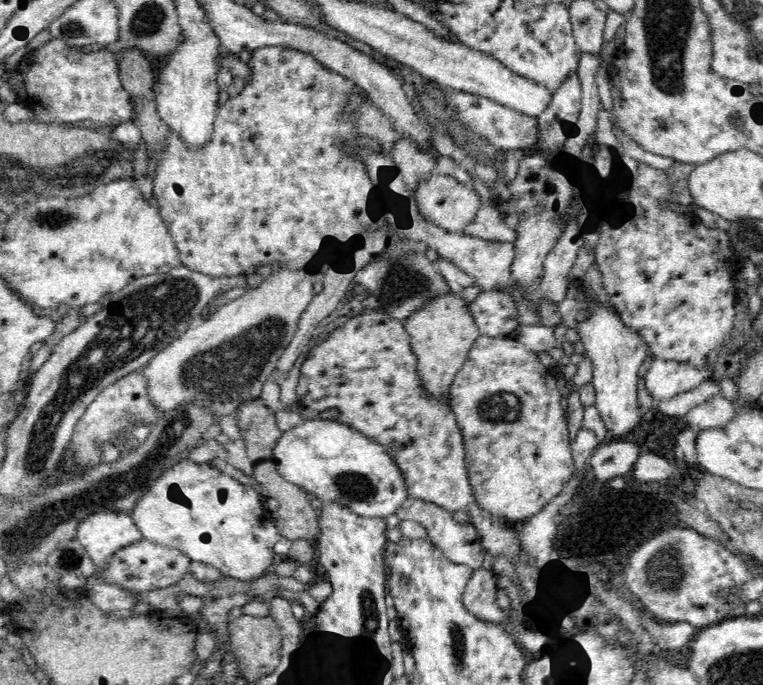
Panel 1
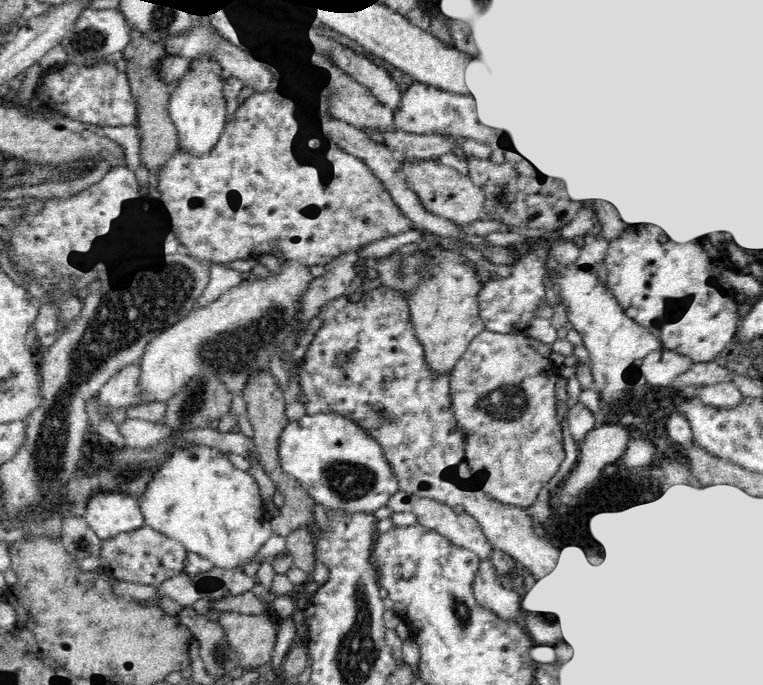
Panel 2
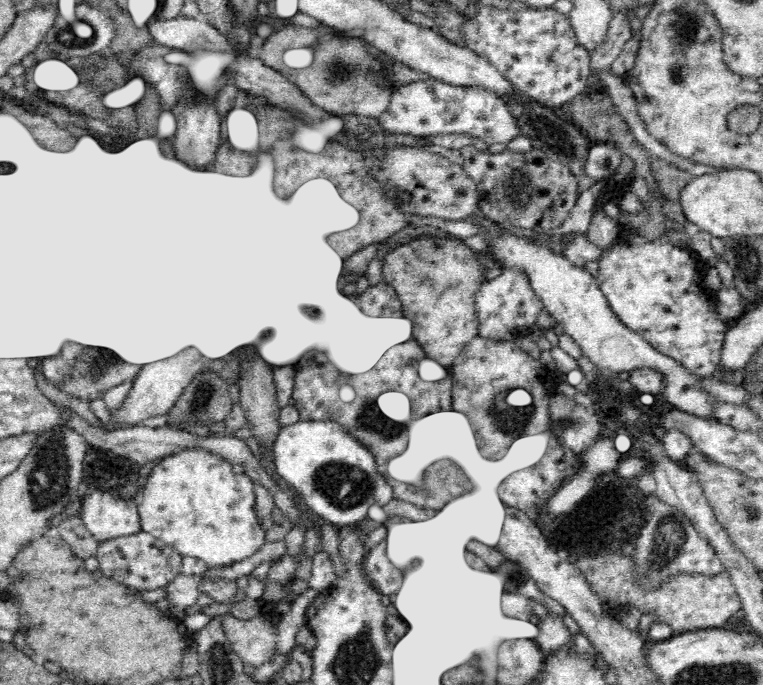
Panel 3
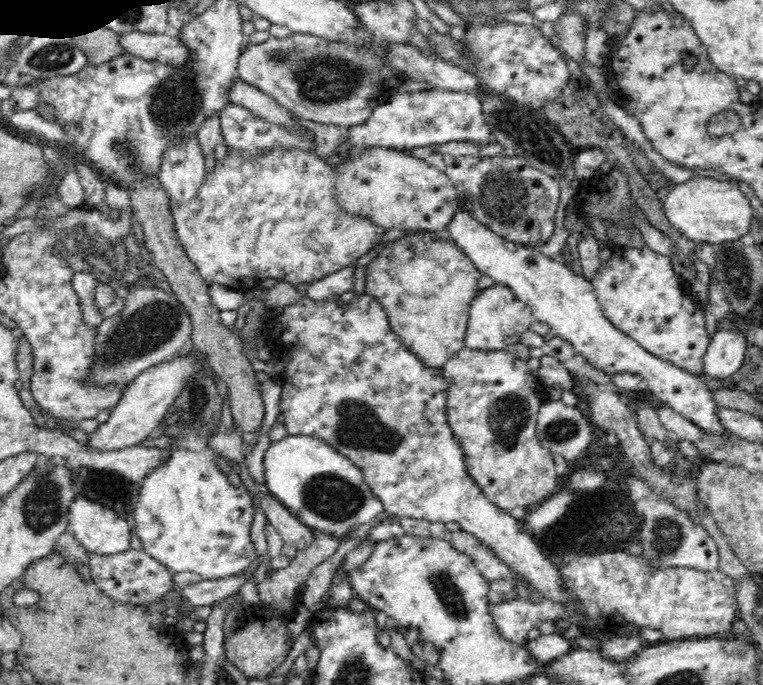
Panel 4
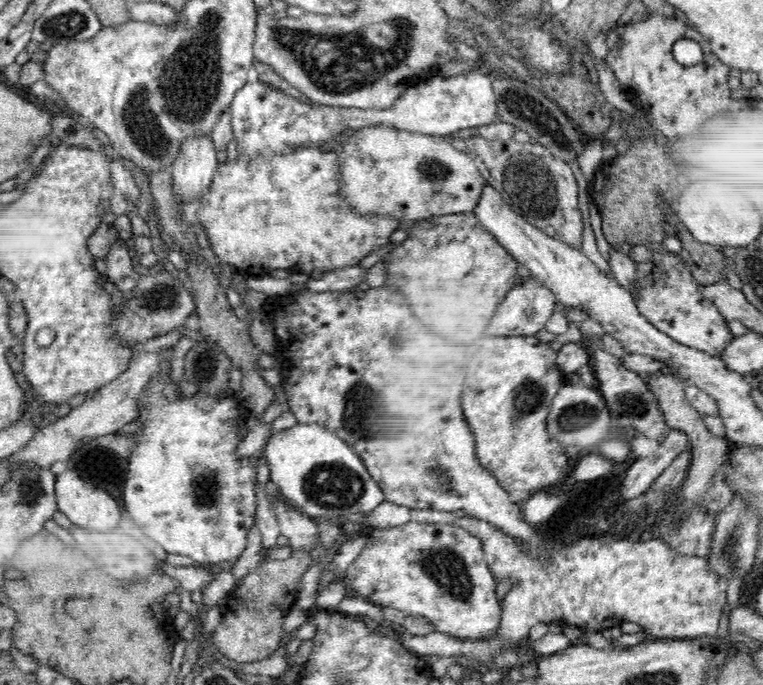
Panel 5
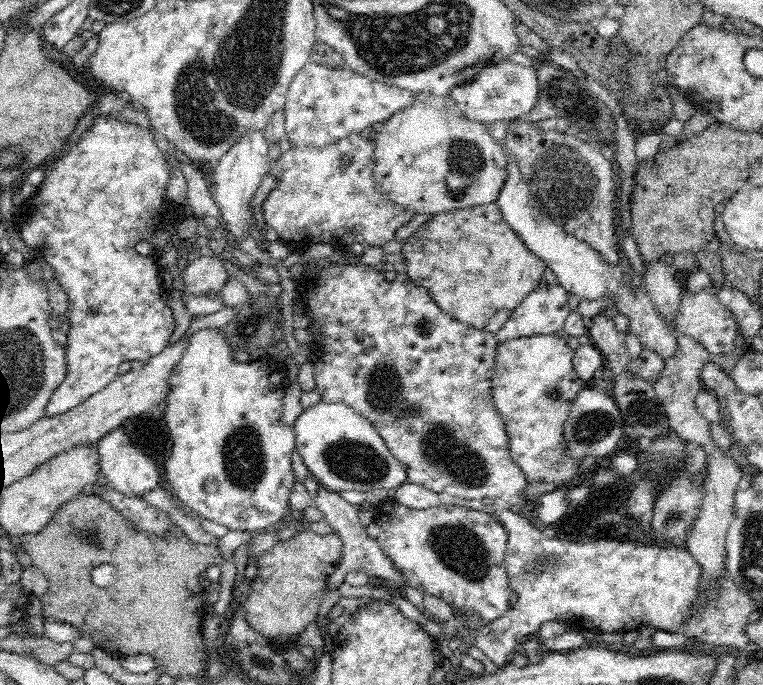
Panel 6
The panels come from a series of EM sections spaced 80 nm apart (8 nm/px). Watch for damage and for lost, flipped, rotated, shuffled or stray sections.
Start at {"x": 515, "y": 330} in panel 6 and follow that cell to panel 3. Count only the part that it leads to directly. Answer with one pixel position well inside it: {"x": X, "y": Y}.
{"x": 507, "y": 308}

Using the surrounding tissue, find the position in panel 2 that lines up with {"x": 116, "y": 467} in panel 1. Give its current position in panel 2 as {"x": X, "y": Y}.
{"x": 128, "y": 454}

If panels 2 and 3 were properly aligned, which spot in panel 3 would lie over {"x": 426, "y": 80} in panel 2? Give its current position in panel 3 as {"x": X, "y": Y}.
{"x": 425, "y": 76}

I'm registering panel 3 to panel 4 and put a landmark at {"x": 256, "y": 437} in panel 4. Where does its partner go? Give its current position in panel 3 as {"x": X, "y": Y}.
{"x": 264, "y": 422}

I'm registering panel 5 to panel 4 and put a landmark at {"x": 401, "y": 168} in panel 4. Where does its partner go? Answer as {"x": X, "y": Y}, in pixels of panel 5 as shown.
{"x": 426, "y": 154}

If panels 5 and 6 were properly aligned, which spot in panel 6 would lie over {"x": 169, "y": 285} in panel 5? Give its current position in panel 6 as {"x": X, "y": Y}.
{"x": 213, "y": 263}

